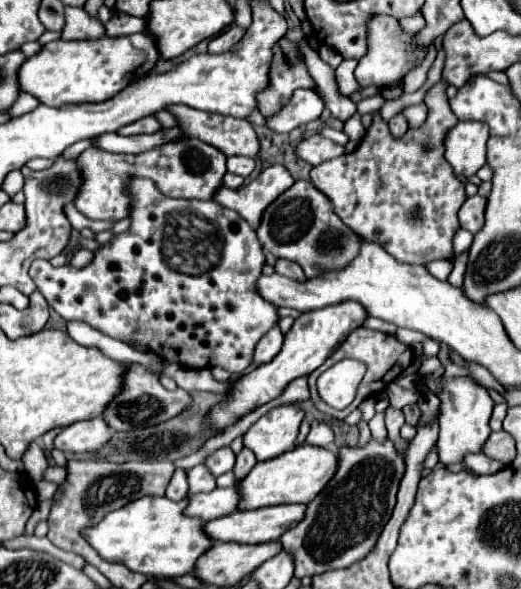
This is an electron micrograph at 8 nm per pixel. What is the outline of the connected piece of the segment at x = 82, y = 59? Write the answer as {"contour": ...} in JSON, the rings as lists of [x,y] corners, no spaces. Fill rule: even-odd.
{"contour":[[[133,33],[121,37],[99,37],[91,41],[53,41],[41,53],[29,57],[19,71],[21,91],[35,95],[49,107],[65,103],[97,103],[107,101],[125,89],[135,77],[151,73],[159,61],[155,37],[149,33]]]}

